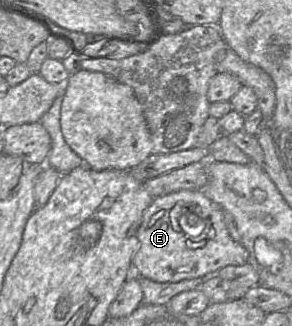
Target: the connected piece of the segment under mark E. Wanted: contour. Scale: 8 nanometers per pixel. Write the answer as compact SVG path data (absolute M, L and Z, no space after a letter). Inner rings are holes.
M180 190L153 198L143 212L137 236L139 246L132 257L133 273L157 282L178 282L184 279L209 277L227 265L245 264L249 258L247 249L230 236L222 208L206 197L201 190ZM185 210L194 211L204 220L205 229L200 236L191 236L179 228L177 219ZM211 228L215 230L215 236L206 242Z

